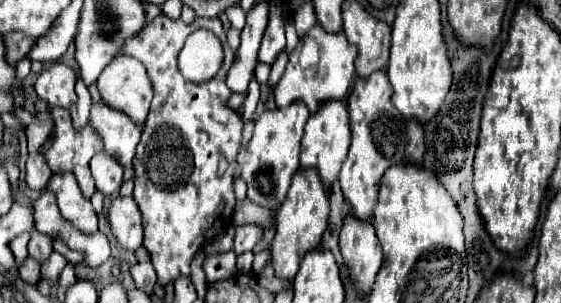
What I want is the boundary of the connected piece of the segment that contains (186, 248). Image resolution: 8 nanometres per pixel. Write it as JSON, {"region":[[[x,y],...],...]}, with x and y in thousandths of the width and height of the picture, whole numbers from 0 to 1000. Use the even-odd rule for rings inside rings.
{"region":[[[280,53],[262,79],[251,119],[223,145],[223,178],[244,191],[258,224],[273,284],[273,337],[241,502],[241,634],[255,713],[255,812],[269,838],[280,898],[280,937],[298,944],[319,911],[337,911],[337,865],[348,832],[412,739],[419,686],[415,594],[426,568],[422,515],[433,488],[433,396],[408,356],[412,297],[401,277],[405,238],[419,198],[419,172],[405,152],[401,99],[390,59],[351,59],[344,79]],[[355,99],[376,99],[390,119],[401,172],[398,224],[369,277],[330,271],[316,238],[316,185],[330,125]],[[358,528],[358,620],[351,601]]]}

